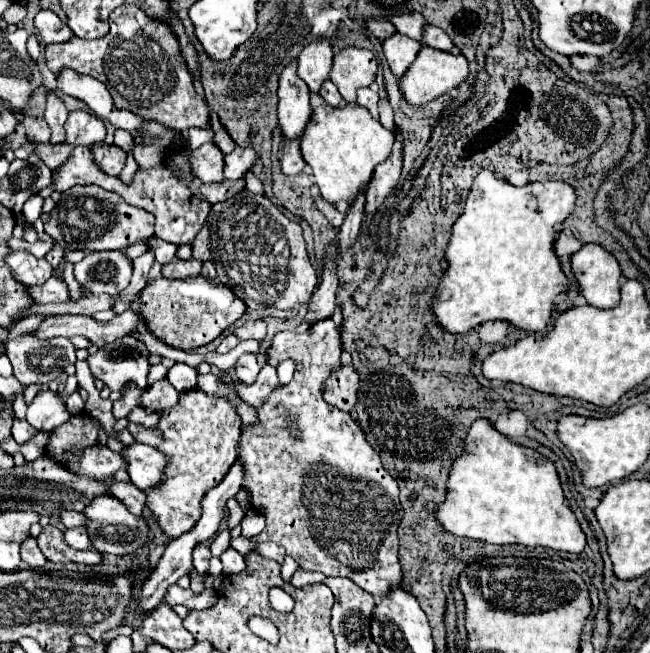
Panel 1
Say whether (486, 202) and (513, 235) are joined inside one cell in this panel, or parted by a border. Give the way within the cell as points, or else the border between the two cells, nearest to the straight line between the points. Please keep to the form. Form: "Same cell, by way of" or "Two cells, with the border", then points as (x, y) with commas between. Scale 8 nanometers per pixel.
Same cell, by way of (500, 216)

